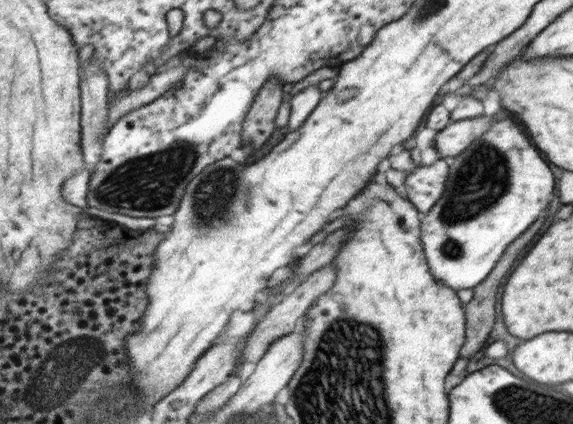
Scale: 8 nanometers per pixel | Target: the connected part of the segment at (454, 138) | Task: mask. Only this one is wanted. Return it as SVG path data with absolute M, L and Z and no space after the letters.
M484 114L475 119L454 121L454 123L443 128L440 131L440 134L436 135L434 148L440 152L443 158L447 158L448 156L458 156L461 152L464 152L464 150L466 150L474 140L478 140L482 135L484 135L491 127L490 124L496 122L498 118L500 118L500 116L492 118L492 115L489 116Z

